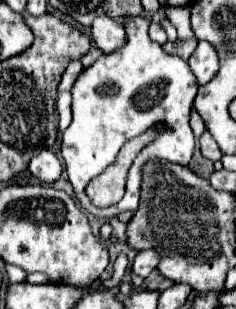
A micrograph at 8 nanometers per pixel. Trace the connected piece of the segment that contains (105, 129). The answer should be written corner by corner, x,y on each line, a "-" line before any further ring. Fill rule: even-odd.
147,16
127,18
125,46
111,54
103,54
95,64
85,68
71,88
73,122
63,132
61,154
79,204
97,218
115,218
123,212
137,210
141,166
147,160
161,158
187,166
195,148
195,136
189,126
189,110
197,94
197,80
185,60
165,54
163,48
149,38
149,24
151,20
-
155,122
165,122
169,130
165,130
153,144
145,146
131,164
125,196
115,206
95,208
85,196
85,186
89,180
99,176
109,164
115,162
121,146
127,140
143,134

